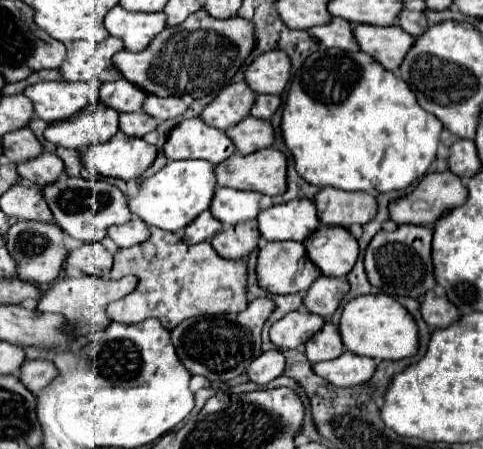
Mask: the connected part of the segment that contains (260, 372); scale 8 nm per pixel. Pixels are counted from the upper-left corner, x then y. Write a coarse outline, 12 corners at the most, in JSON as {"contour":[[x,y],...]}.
{"contour":[[272,349],[252,361],[250,381],[266,385],[284,373],[284,355]]}

